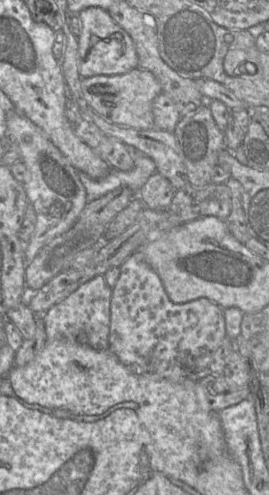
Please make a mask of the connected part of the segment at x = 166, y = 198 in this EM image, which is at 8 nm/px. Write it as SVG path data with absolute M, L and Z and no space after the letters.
M155 171L135 197L140 197L148 208L166 210L169 209L176 191L166 177Z

